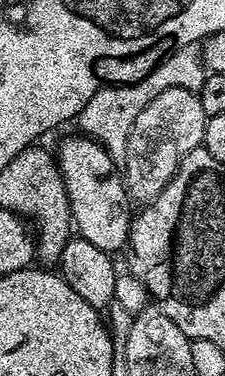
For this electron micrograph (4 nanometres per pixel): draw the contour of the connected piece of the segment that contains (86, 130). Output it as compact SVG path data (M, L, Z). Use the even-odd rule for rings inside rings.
M181 47L179 51L172 51L165 59L161 59L156 65L156 69L152 69L152 73L148 73L148 77L144 77L140 81L121 85L103 85L94 94L92 101L88 101L88 105L84 105L84 109L80 109L76 120L76 126L79 127L77 130L83 136L89 136L98 142L110 154L114 164L125 164L128 133L132 133L132 125L136 121L140 109L144 109L144 105L148 105L148 101L152 101L152 97L164 93L164 89L179 87L197 93L204 85L207 74L201 54L194 47Z

